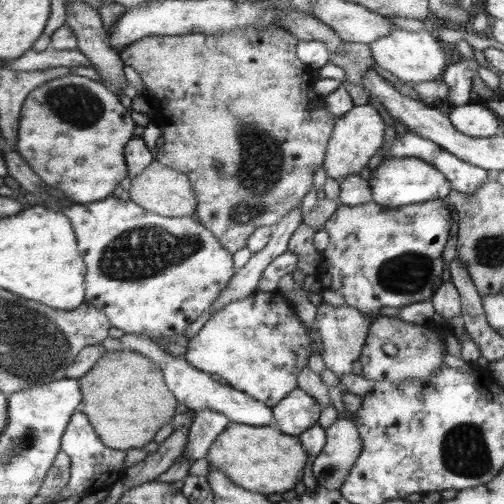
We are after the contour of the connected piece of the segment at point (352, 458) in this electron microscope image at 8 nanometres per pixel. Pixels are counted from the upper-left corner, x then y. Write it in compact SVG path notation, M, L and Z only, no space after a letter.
M339 416L330 427L325 428L325 433L324 448L313 459L312 476L320 486L339 490L349 477L352 465L359 459L362 452L362 439L357 424L348 416Z

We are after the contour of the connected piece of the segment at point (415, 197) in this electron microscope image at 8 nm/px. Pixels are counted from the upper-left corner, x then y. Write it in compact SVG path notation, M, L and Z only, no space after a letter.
M418 157L384 159L380 166L372 171L372 177L367 182L372 189L372 201L388 208L428 203L442 199L454 190L451 182L439 169Z

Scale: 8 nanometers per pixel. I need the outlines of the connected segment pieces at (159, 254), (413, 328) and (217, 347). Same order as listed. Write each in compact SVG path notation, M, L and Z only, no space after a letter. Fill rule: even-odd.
M108 197L99 200L94 204L74 204L70 208L62 208L64 213L73 226L74 235L76 236L76 244L79 253L82 255L87 266L85 285L86 285L86 303L93 304L96 308L103 309L110 318L111 326L119 328L124 333L145 334L157 341L168 340L171 336L183 334L192 323L195 323L201 315L208 311L212 303L220 296L232 276L234 276L234 264L232 264L232 253L224 248L219 238L211 232L211 229L198 221L196 217L165 217L148 212L143 206L136 204L133 200L122 200L120 198Z
M378 316L369 326L364 348L359 356L362 364L362 377L372 382L389 381L393 386L402 381L428 381L443 366L443 351L446 338L427 326L402 320L400 317ZM392 343L398 353L390 356L382 346Z
M256 290L250 296L236 302L232 301L212 314L198 334L187 341L186 347L184 358L194 368L209 375L218 374L224 384L245 392L272 408L299 388L300 371L307 366L308 358L312 354L322 354L323 340L316 326L309 327L304 324L295 305L287 301L278 290L272 292Z

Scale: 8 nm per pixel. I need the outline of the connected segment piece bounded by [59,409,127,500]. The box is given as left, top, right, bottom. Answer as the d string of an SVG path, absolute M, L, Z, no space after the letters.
M82 409L74 414L70 426L67 427L66 434L63 435L62 449L70 456L70 478L66 486L60 491L60 498L72 498L72 496L83 496L89 492L98 491L104 487L112 487L113 484L122 478L127 470L124 463L126 451L110 448L103 443L103 439L90 426L88 417Z

